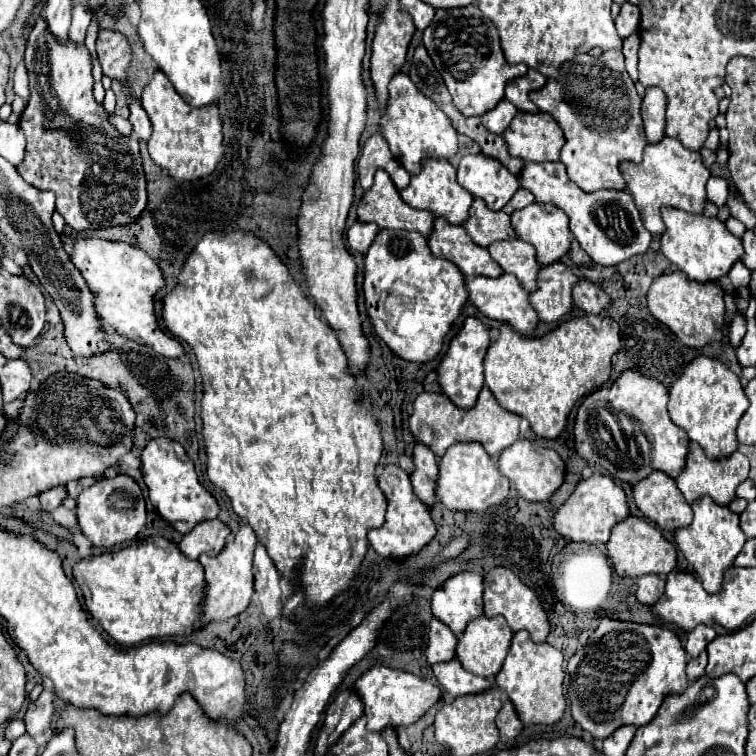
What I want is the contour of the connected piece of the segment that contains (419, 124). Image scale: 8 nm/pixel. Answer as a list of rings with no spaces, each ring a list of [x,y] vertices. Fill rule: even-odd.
[[[397,73],[389,83],[389,103],[379,125],[381,135],[391,147],[391,153],[409,175],[419,173],[425,159],[451,159],[459,151],[457,131],[451,121],[447,121],[445,113],[433,101],[429,101],[403,73]]]

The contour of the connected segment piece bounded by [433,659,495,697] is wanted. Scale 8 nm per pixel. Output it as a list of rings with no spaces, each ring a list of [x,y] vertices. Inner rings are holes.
[[[451,659],[447,663],[433,665],[433,673],[439,681],[439,685],[451,695],[451,697],[463,697],[473,693],[483,693],[495,685],[493,679],[471,675],[461,667],[457,659]]]

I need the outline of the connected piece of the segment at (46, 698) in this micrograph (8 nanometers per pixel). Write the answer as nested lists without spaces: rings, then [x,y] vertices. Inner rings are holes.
[[[49,679],[43,681],[43,693],[39,695],[37,701],[29,703],[29,709],[25,713],[25,725],[27,725],[27,733],[29,735],[41,735],[45,729],[51,727],[51,721],[53,721],[53,713],[55,713],[55,691],[53,691],[53,685],[51,681],[47,683]]]

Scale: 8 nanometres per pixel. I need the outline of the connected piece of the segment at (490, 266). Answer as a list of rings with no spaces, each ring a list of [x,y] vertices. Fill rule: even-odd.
[[[443,217],[435,219],[435,227],[429,235],[429,249],[435,257],[455,263],[467,277],[499,277],[503,273],[485,247],[475,245],[461,225],[451,225]]]

